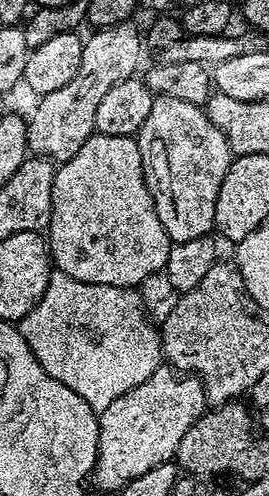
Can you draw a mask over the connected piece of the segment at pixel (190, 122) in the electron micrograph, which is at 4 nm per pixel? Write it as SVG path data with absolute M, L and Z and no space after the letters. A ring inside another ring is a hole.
M161 95L156 97L153 108L149 108L149 117L145 119L145 124L141 124L137 141L143 175L153 196L155 211L172 243L208 237L215 230L217 192L221 192L221 180L225 180L225 172L229 172L233 157L221 128L209 120L203 106Z

